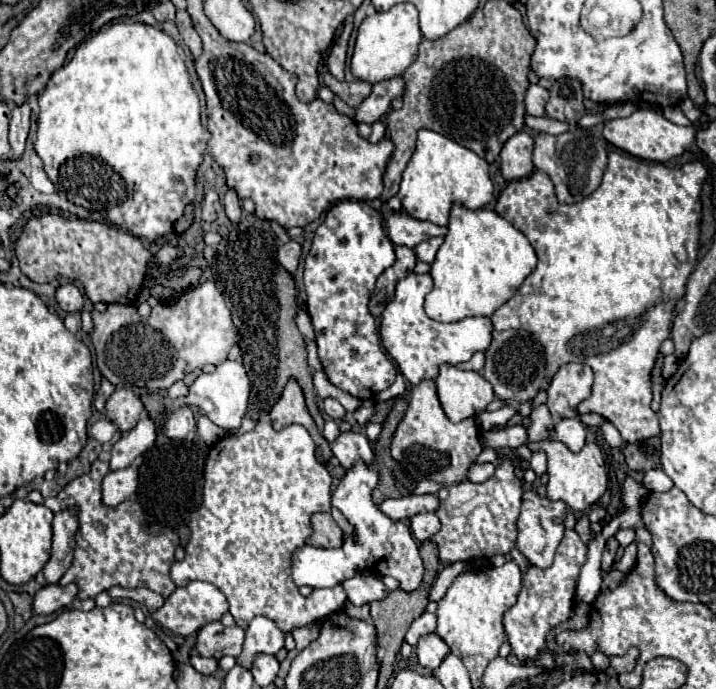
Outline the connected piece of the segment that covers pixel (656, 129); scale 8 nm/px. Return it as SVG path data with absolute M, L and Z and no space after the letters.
M639 108L627 118L607 120L605 128L603 128L603 138L607 142L611 142L613 146L617 146L641 160L667 162L675 156L681 156L685 152L685 148L695 140L695 128L693 126L677 126L653 110Z

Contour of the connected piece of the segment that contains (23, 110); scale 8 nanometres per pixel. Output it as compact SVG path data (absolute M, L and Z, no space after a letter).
M23 102L13 108L11 112L11 130L9 130L9 142L13 150L13 158L19 158L25 150L25 140L29 132L29 116L31 116L31 106L29 102Z

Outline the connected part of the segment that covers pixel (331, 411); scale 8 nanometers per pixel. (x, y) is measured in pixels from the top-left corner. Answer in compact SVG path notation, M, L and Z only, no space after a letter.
M325 398L325 402L323 402L323 408L325 408L325 412L333 418L333 420L343 420L345 418L345 408L339 404L339 400L335 400L335 398Z

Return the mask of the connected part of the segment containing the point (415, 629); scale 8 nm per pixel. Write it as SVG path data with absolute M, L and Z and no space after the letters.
M423 612L423 614L411 624L411 628L407 630L405 642L409 642L409 644L415 648L419 636L435 632L435 626L437 626L437 616L435 616L435 614L429 614L429 612Z

